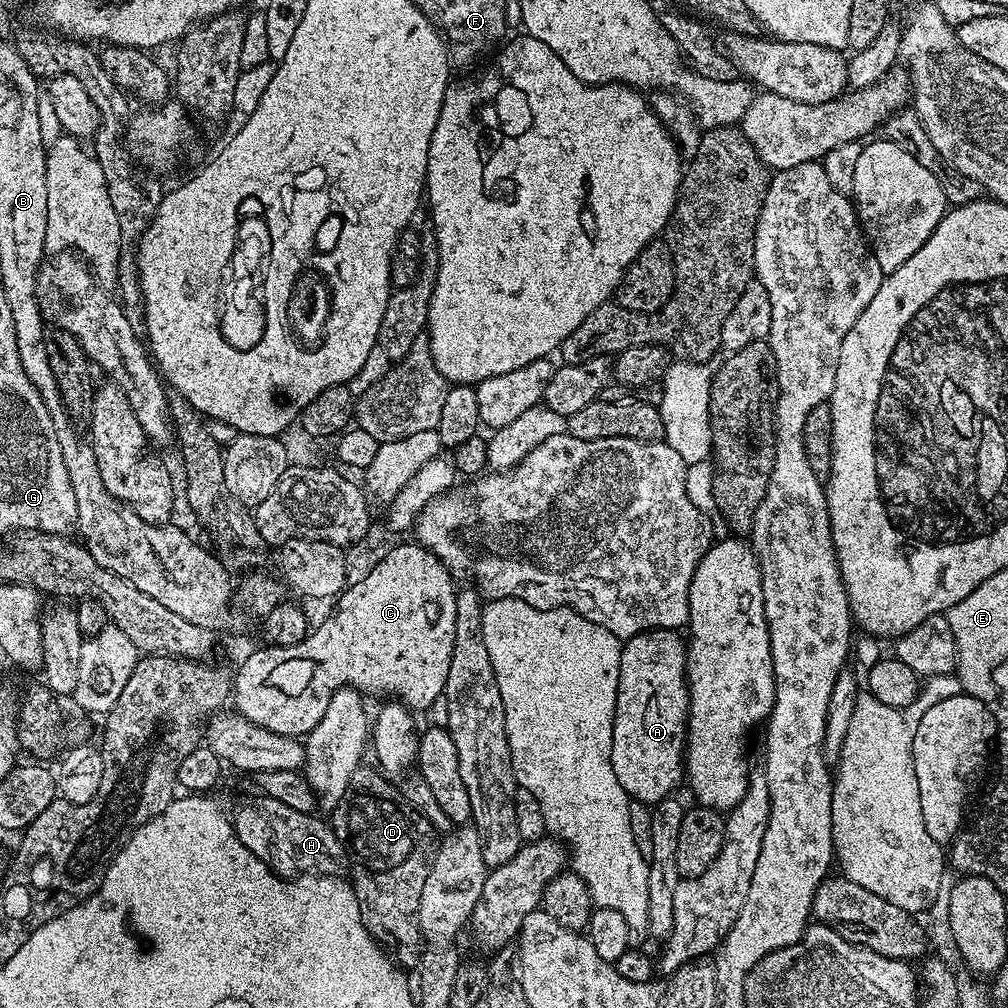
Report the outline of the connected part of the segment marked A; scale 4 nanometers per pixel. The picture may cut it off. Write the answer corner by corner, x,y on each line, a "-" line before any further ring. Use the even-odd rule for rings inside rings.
652,628
649,632
639,632
636,636
623,641
620,649
620,673
618,674
618,690
616,691
616,713
614,714
614,730
612,731
612,749
610,750
610,762
614,766
614,778
626,790
626,794
633,801
640,801
649,806
655,806
660,800
667,800
672,792
685,779
684,749
686,747
686,725
688,722
688,653
686,640
679,631
671,628

